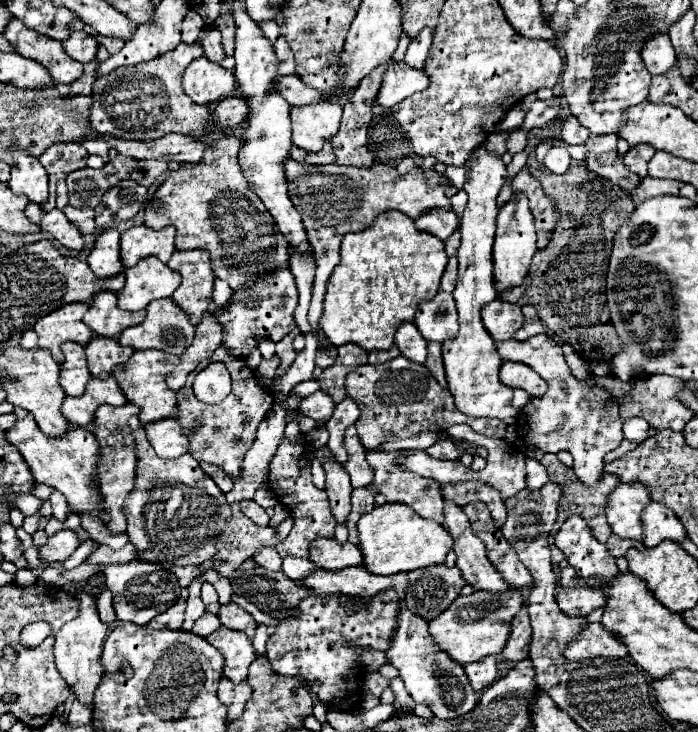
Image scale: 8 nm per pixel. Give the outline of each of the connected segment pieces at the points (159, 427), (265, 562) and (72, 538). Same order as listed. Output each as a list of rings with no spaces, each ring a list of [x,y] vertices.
[[[164,418],[144,426],[146,438],[160,458],[178,458],[188,452],[188,436],[180,432],[174,418]]]
[[[260,548],[260,550],[252,556],[252,560],[254,560],[256,564],[268,568],[268,570],[280,570],[280,566],[282,566],[282,558],[280,558],[280,554],[276,552],[276,548]]]
[[[60,530],[54,536],[46,540],[44,546],[40,546],[40,560],[44,564],[52,562],[64,562],[76,548],[78,548],[78,536],[72,530]]]

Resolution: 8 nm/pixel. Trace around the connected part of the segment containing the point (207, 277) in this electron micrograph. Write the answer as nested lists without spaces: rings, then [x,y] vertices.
[[[174,252],[168,268],[182,276],[182,284],[172,296],[172,302],[182,308],[190,322],[200,324],[204,312],[210,310],[212,304],[212,286],[214,276],[210,268],[210,260],[206,252]]]

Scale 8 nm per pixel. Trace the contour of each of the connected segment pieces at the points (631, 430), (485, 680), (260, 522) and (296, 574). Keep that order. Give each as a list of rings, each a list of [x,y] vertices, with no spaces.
[[[630,418],[628,422],[624,422],[624,438],[628,438],[630,442],[642,442],[642,438],[646,438],[646,434],[648,434],[646,420]]]
[[[488,656],[484,660],[478,660],[478,662],[472,662],[472,664],[466,664],[464,666],[464,672],[470,680],[470,686],[480,692],[484,688],[488,688],[494,680],[496,680],[496,672],[498,672],[498,662],[496,662],[496,656]]]
[[[244,500],[244,502],[240,502],[240,510],[256,524],[256,526],[268,526],[268,522],[270,522],[270,518],[268,518],[268,514],[266,514],[266,510],[262,508],[262,506],[258,506],[254,500]]]
[[[284,558],[284,574],[294,582],[308,576],[308,572],[312,572],[312,568],[314,568],[314,564],[306,558]]]

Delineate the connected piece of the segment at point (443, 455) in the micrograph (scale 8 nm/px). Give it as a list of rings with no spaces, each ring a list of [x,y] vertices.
[[[444,438],[444,440],[438,440],[434,446],[430,446],[426,450],[432,458],[438,458],[438,460],[458,460],[458,450],[454,446],[454,442],[450,438]]]

